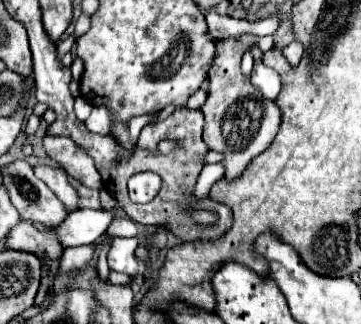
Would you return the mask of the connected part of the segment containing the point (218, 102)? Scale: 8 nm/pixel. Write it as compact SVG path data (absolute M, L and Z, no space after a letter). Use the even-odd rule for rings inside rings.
M252 34L218 42L218 52L214 58L214 64L210 68L210 92L208 100L202 106L202 112L206 116L204 124L204 142L210 144L210 150L216 150L224 154L222 166L226 168L226 180L232 182L236 180L246 164L264 152L268 144L274 140L278 126L280 126L280 112L278 106L272 100L266 100L252 84L250 78L240 72L240 60L246 50L258 45L259 49L266 52L273 48L274 40L272 36L257 37Z

